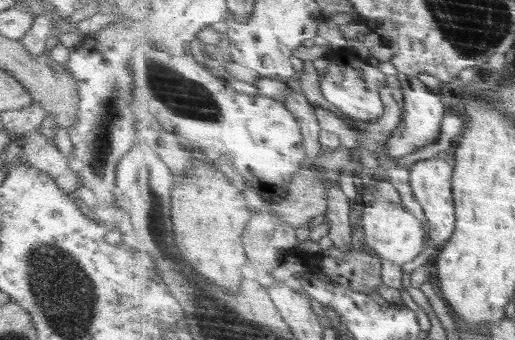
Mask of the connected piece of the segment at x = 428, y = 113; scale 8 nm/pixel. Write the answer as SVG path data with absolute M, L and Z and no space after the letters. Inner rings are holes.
M400 73L399 79L405 95L403 109L403 122L400 128L385 142L385 152L394 157L414 154L419 146L434 144L442 132L444 118L446 118L446 106L439 94L435 94L420 78Z

